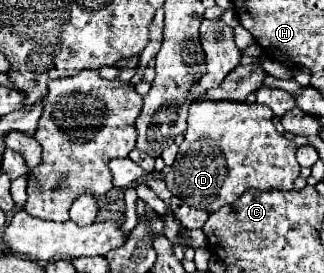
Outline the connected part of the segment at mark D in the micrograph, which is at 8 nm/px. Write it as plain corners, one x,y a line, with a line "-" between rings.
194,100
188,110
188,130
184,142
178,148
178,156
164,182
172,194
182,198
192,208
204,208
216,212
222,206
236,202
248,188
292,190
294,180
300,176
300,164
296,162
296,142
280,134
272,122
274,112
262,104
246,104
232,100

